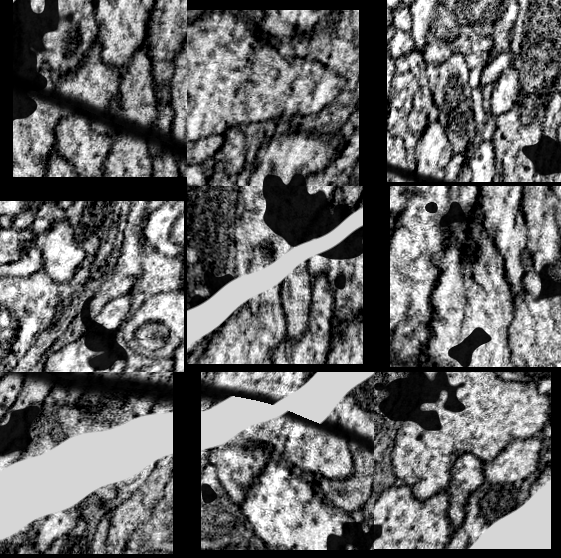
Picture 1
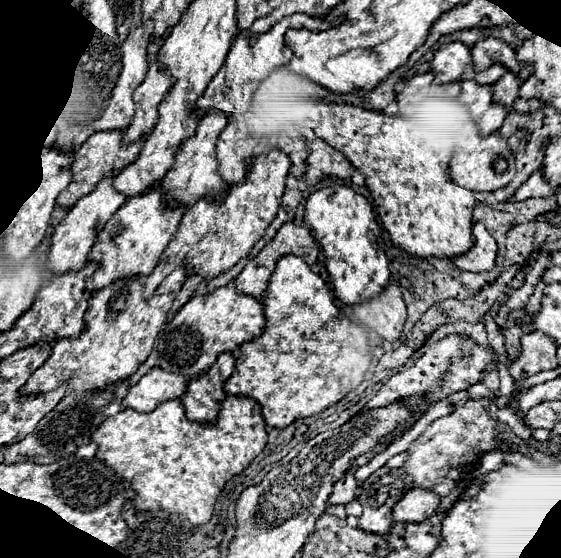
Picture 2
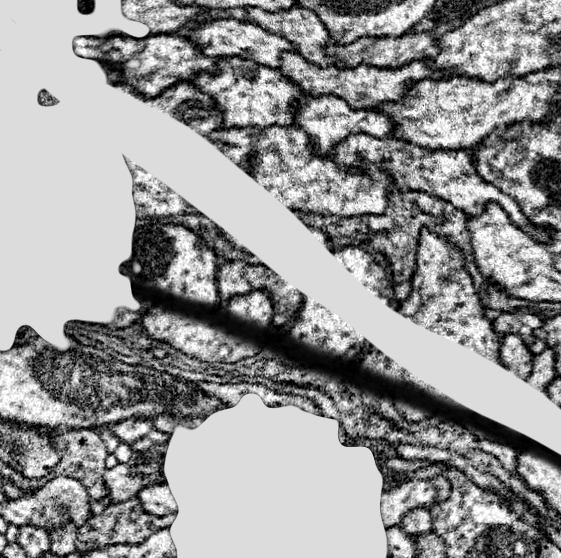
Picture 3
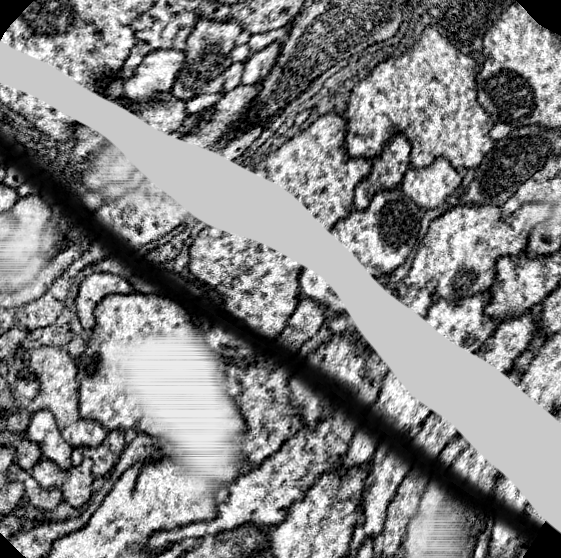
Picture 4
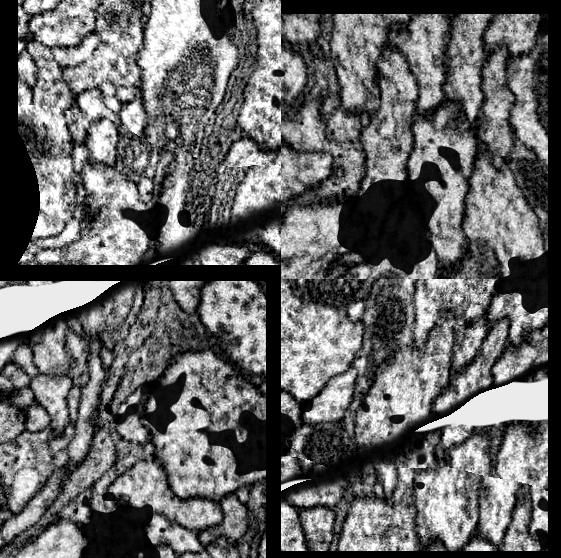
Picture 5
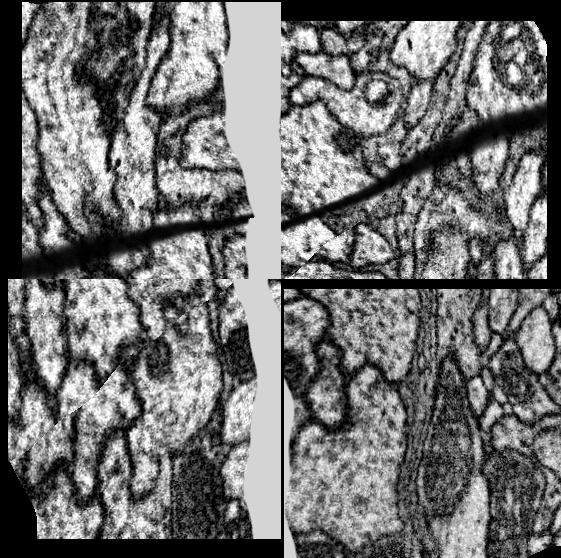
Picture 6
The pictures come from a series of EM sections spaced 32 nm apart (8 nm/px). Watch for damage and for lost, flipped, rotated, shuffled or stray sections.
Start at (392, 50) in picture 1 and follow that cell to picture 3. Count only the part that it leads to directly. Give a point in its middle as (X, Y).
(63, 538)

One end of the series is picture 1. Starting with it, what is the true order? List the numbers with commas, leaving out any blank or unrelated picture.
1, 6, 4, 3, 2, 5

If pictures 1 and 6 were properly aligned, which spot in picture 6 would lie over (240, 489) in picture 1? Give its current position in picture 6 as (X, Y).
(360, 234)

